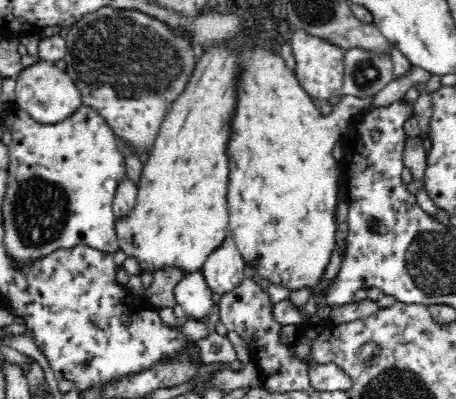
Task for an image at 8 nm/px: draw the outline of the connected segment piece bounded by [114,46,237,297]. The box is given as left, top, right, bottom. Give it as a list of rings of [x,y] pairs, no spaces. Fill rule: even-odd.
[[[227,46],[201,54],[184,92],[170,104],[161,122],[148,160],[144,162],[137,180],[134,206],[125,215],[115,219],[114,230],[119,240],[119,250],[127,258],[134,258],[138,262],[138,274],[130,275],[130,282],[126,284],[134,296],[144,295],[146,288],[140,281],[142,274],[153,274],[162,268],[177,268],[184,274],[201,271],[210,254],[230,236],[225,146],[229,139],[229,120],[235,107],[235,74],[237,58]]]

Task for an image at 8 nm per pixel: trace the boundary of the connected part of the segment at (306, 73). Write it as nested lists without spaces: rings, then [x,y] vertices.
[[[296,29],[290,40],[292,56],[294,56],[294,70],[302,88],[318,102],[328,100],[332,96],[342,96],[343,90],[343,52],[338,45],[312,36],[305,30]]]

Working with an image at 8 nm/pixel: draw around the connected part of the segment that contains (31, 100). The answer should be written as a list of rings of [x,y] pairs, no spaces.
[[[38,60],[24,68],[14,78],[15,100],[22,110],[25,110],[36,122],[54,124],[70,118],[82,106],[82,93],[72,81],[66,70],[61,70],[54,63]]]

